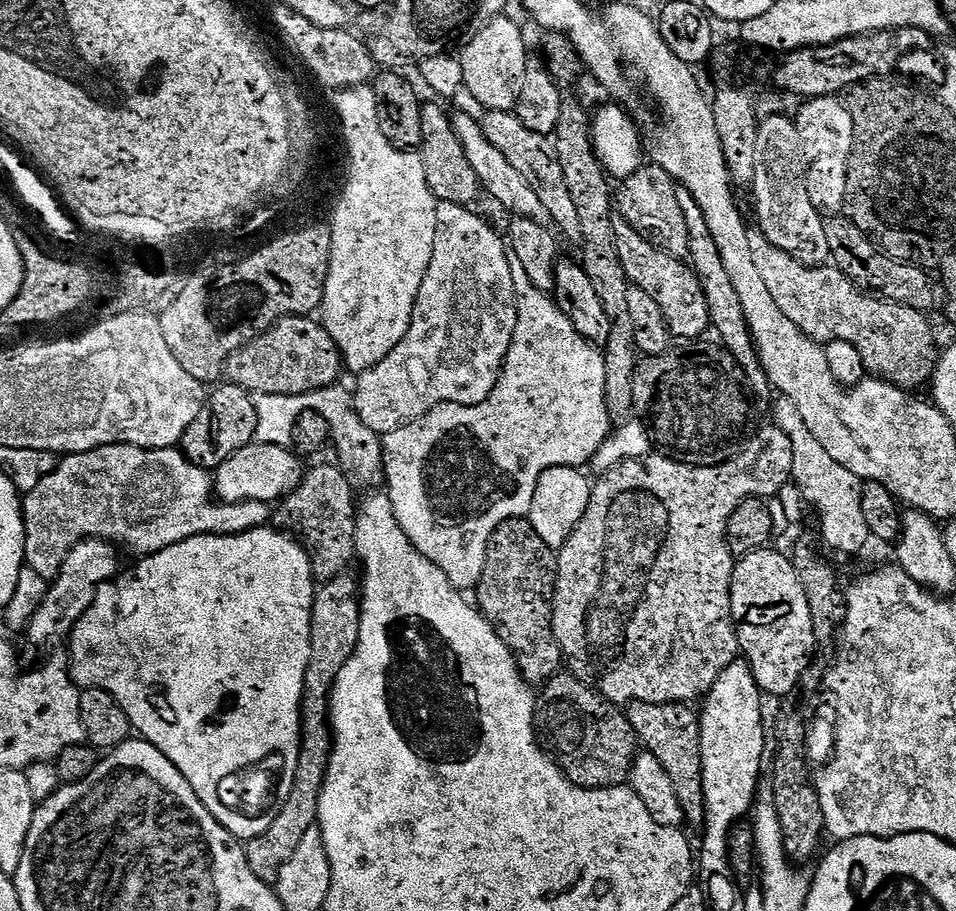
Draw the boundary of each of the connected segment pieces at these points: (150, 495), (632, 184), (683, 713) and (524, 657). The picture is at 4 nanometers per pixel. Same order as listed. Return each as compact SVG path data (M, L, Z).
M111 442L89 452L65 455L56 468L34 486L34 490L26 493L22 503L24 563L46 582L55 580L70 549L84 540L107 540L121 549L137 552L137 557L147 558L166 550L166 546L195 536L233 536L263 528L270 520L269 505L263 500L225 504L214 498L214 480L209 469L192 463L179 447L139 448L133 444Z
M648 162L621 179L618 186L620 189L615 189L614 192L614 208L619 219L638 230L638 234L644 240L649 240L658 248L666 249L672 256L687 257L687 224L675 194L677 183L670 178L670 174L666 174L666 170L662 170L658 165Z
M636 704L627 709L626 715L628 721L632 724L632 731L636 733L639 743L642 745L643 751L654 754L654 758L658 758L658 762L662 762L662 770L666 770L667 776L670 777L670 783L674 786L674 794L678 794L678 802L684 811L684 819L690 825L703 825L704 823L704 795L702 794L702 782L700 778L700 722L695 711L691 712L688 704Z
M528 519L507 520L488 539L486 562L474 589L475 607L488 619L498 639L516 659L520 675L532 686L543 685L562 664L560 648L552 639L556 558L557 553L538 538Z

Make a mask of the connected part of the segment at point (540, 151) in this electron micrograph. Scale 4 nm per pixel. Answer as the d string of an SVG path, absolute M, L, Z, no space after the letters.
M485 111L482 117L482 127L486 139L522 174L530 184L530 188L538 194L539 201L549 211L549 218L553 225L560 227L559 235L565 236L573 242L579 241L580 227L578 213L574 210L574 201L570 199L570 190L566 190L566 178L562 178L562 166L558 166L558 154L555 143L542 134L534 134L534 130L526 130L517 118L515 111L494 112Z

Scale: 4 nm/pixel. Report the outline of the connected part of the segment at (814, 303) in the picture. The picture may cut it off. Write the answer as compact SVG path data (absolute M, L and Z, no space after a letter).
M759 230L749 231L750 258L754 258L754 267L759 271L762 282L766 282L766 290L770 290L771 297L778 304L778 310L786 314L794 326L802 334L817 342L841 340L850 342L854 350L864 363L863 371L869 377L887 380L897 388L916 390L919 384L927 385L931 381L938 363L938 348L932 337L932 328L928 325L929 317L923 312L914 310L909 304L896 304L893 300L885 300L875 294L861 290L853 280L840 273L835 266L809 266L792 259L790 254L778 250L773 246L764 233Z

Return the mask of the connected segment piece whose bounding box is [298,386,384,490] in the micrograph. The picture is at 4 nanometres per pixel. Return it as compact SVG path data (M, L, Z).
M331 386L319 388L316 392L304 392L298 397L299 407L301 409L309 408L322 414L322 418L328 424L331 447L336 447L337 458L335 457L335 459L353 489L379 489L384 484L384 445L381 433L370 430L370 426L366 426L362 422L362 418L356 416L350 392L340 387Z

